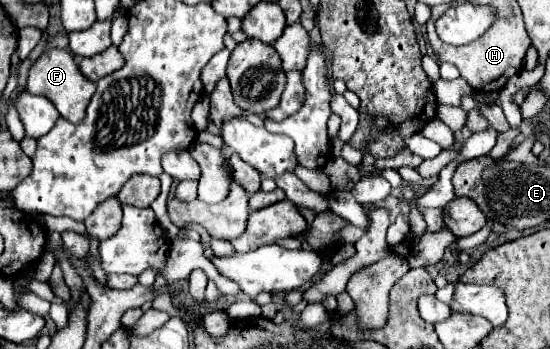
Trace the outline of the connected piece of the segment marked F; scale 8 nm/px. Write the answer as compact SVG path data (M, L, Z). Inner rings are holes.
M50 49L50 51L44 51L36 61L34 65L30 67L30 73L28 73L28 85L26 85L28 93L32 95L42 95L46 99L50 99L58 113L70 121L70 123L80 123L84 121L84 115L86 115L86 107L90 103L90 99L94 97L96 93L96 83L86 79L80 69L78 69L78 63L74 59L74 55L70 51L62 51L62 49Z

